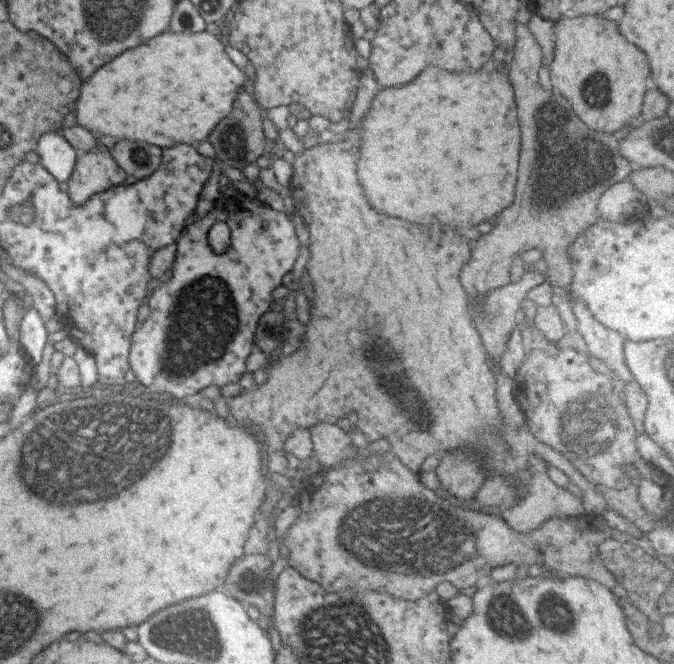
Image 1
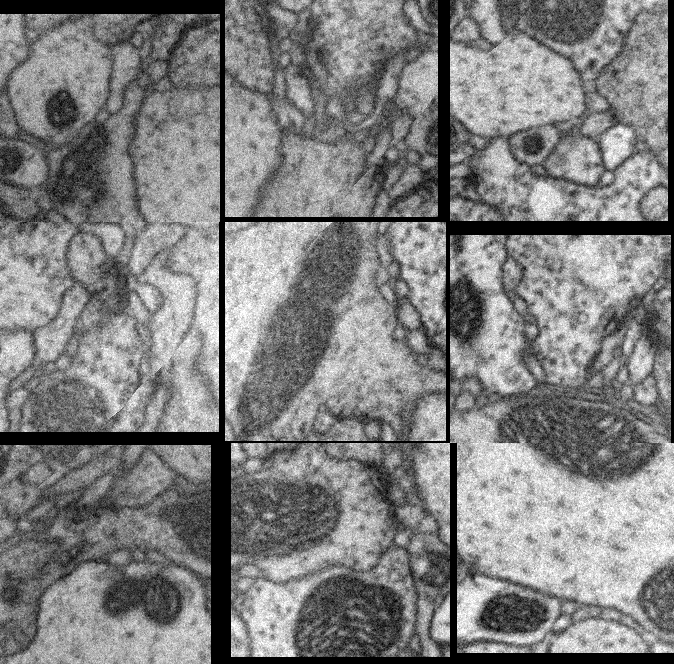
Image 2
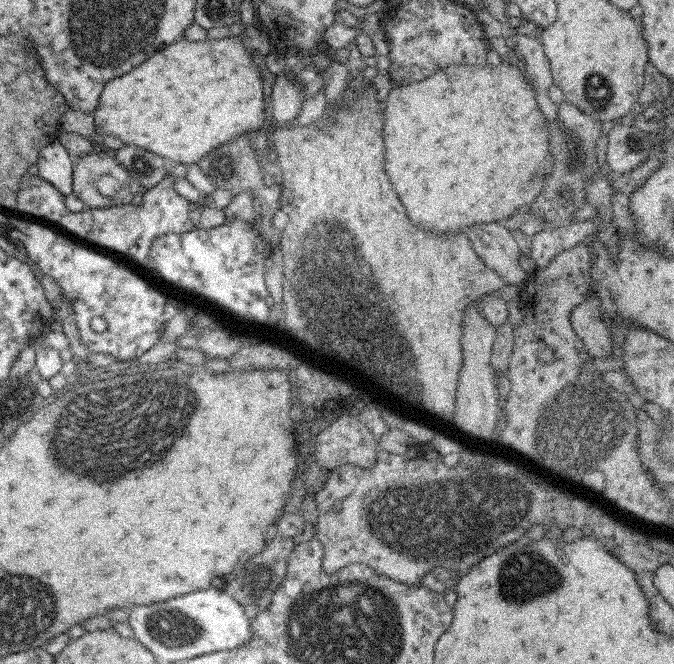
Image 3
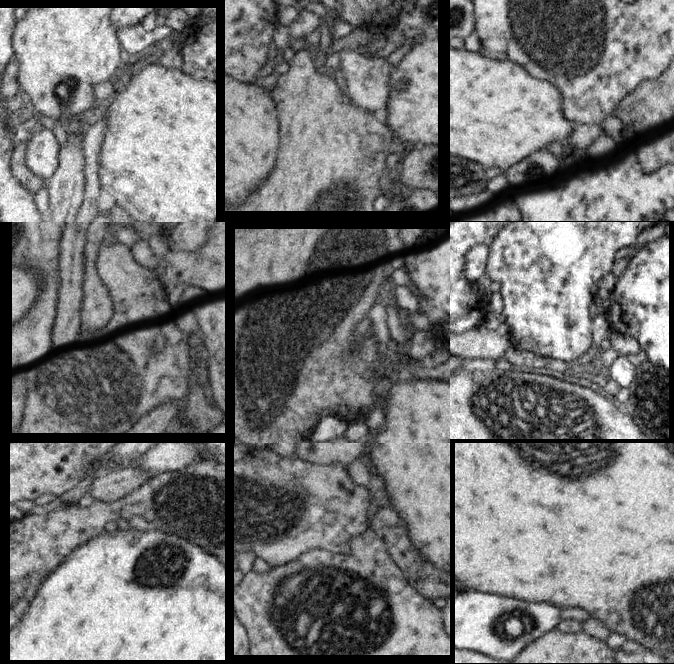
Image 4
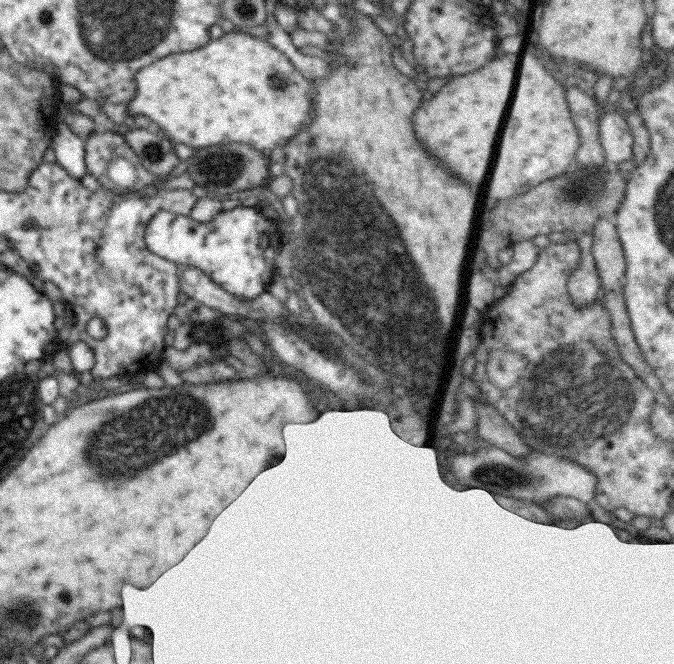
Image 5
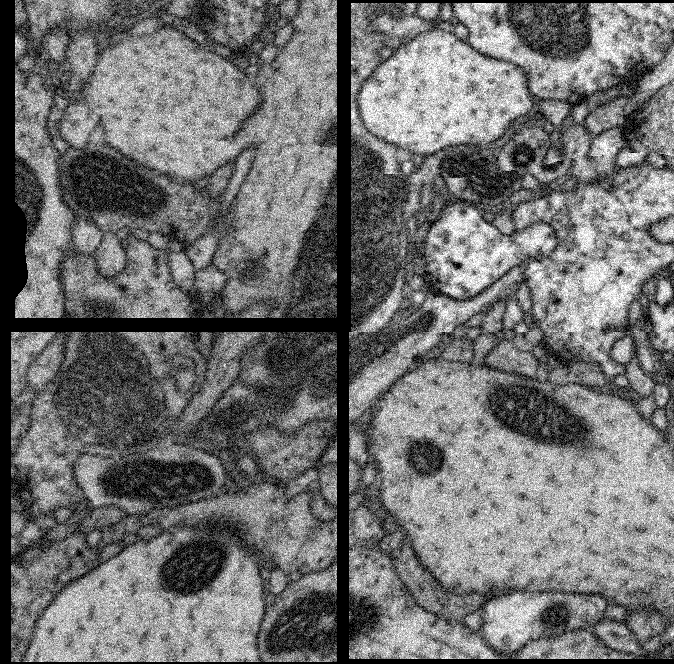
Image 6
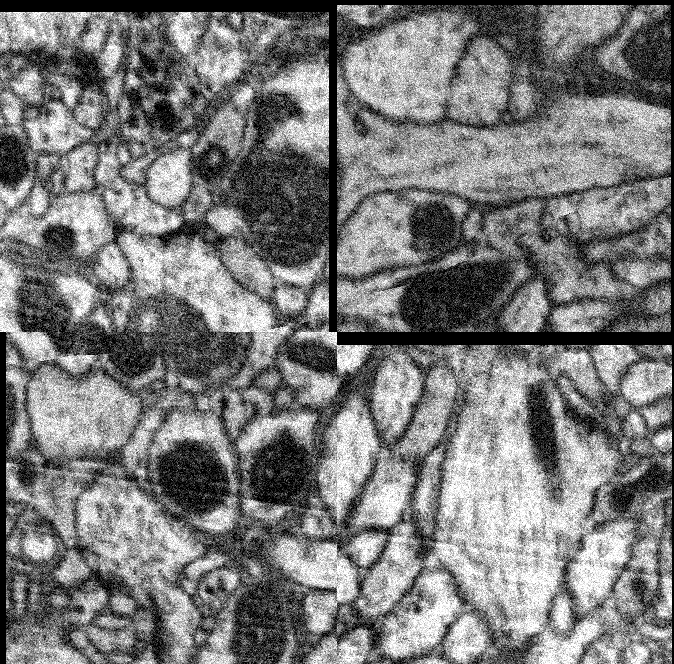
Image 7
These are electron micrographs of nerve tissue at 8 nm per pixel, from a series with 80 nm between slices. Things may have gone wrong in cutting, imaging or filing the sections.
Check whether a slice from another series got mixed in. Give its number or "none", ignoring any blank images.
7

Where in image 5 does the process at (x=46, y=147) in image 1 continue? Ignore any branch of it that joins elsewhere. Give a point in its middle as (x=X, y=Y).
(x=68, y=150)

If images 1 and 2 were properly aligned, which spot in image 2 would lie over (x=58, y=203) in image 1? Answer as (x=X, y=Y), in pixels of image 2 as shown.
(x=617, y=193)

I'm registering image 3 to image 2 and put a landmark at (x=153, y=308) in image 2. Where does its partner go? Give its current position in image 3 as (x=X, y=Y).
(x=497, y=324)

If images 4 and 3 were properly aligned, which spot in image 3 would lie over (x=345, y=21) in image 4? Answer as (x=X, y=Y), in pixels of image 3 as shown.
(x=320, y=24)

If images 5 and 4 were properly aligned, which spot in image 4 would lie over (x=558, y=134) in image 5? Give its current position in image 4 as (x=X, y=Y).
(x=99, y=153)

